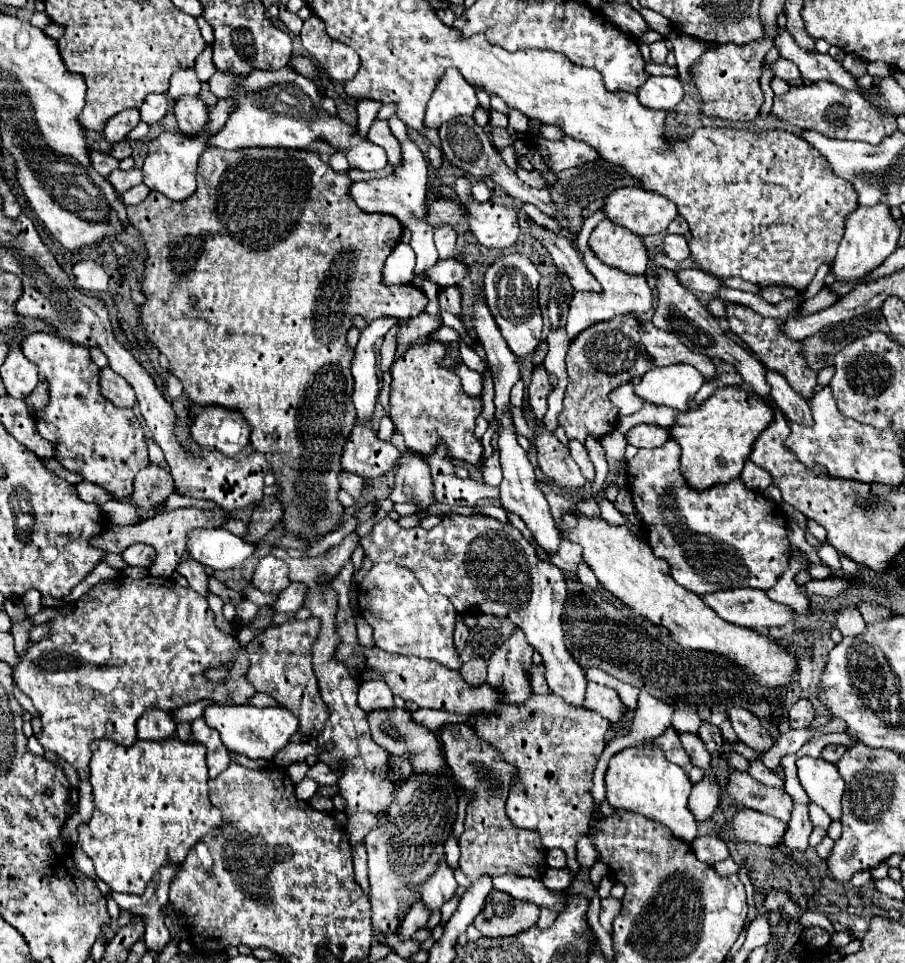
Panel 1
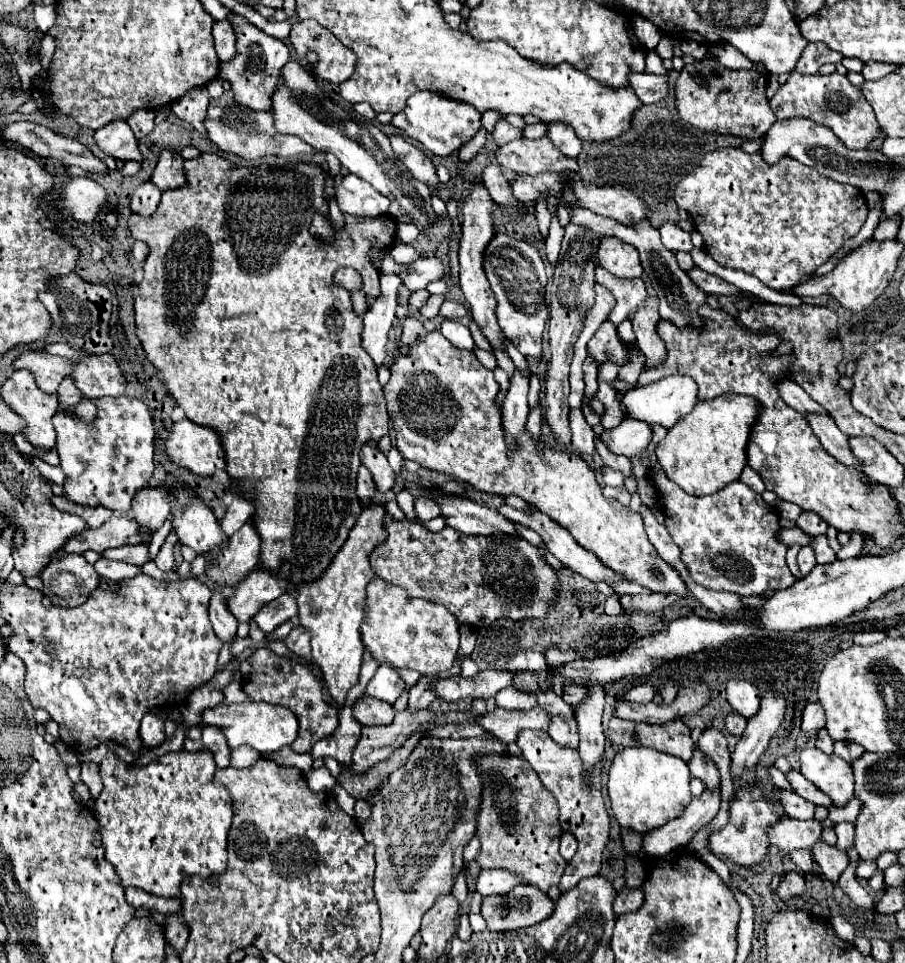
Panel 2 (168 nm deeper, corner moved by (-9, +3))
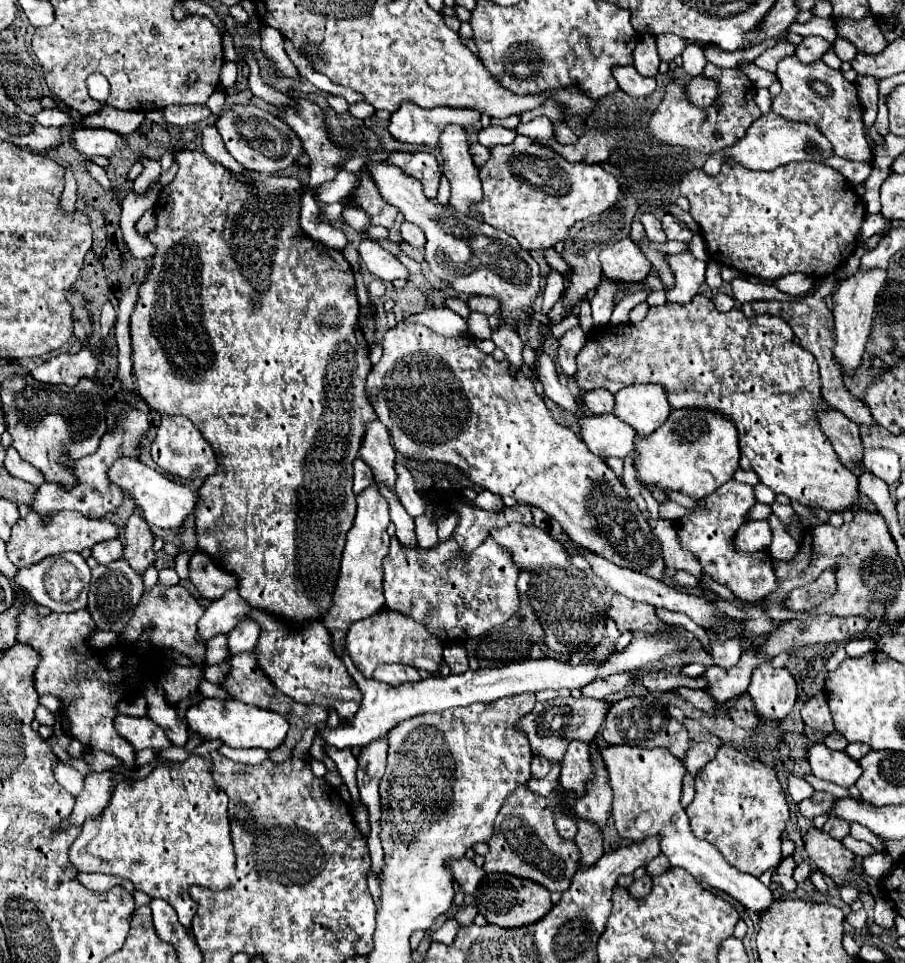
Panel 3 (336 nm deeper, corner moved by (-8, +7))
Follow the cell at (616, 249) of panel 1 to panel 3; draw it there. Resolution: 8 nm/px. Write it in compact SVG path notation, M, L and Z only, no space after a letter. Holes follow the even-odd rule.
M622 239L600 253L604 277L622 283L642 283L652 265L632 239Z

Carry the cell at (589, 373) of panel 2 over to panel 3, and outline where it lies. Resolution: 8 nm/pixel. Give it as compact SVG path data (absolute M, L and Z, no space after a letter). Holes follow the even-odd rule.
M584 299L582 301L582 307L580 307L582 311L580 311L580 325L582 325L582 329L584 329L584 333L588 333L590 329L592 329L592 317L590 317L590 303Z

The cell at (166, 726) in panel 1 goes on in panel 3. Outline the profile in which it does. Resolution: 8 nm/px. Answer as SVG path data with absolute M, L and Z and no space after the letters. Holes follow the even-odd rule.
M118 715L116 731L134 747L134 751L142 749L168 749L172 743L164 737L164 731L150 719L150 717L132 717L132 715Z

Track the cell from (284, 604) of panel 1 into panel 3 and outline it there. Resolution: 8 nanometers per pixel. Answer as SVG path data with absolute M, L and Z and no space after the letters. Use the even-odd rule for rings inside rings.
M252 619L240 621L240 625L236 625L232 633L228 633L228 655L254 651L258 635L260 635L260 627Z

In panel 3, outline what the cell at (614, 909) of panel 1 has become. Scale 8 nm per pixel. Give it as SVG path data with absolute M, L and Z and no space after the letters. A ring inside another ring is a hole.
M644 875L644 877L640 877L640 879L634 879L634 883L628 887L628 893L630 893L630 897L640 899L640 897L648 895L650 889L652 889L652 885L650 885L650 877Z

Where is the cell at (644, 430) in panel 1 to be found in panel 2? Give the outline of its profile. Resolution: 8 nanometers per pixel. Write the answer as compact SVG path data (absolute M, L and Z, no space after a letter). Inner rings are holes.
M625 417L617 429L603 431L601 435L605 445L613 453L625 457L641 455L643 451L647 451L647 447L651 445L651 437L653 437L651 427L645 425L643 421L633 421L631 417Z

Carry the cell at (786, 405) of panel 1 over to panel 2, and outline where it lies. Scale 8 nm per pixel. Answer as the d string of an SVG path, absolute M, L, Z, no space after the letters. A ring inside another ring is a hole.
M809 413L809 417L805 417L805 421L809 423L809 427L813 429L815 437L821 441L823 449L827 453L831 453L833 457L837 457L839 463L847 465L847 467L855 467L861 471L857 459L853 457L853 453L849 451L849 445L847 445L847 435L843 435L835 421L831 417L825 417L823 413Z

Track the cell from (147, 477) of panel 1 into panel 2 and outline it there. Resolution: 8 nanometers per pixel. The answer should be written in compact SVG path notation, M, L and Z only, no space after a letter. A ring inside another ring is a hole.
M147 485L133 497L133 517L141 523L143 531L157 531L169 515L169 499L165 497L165 485Z

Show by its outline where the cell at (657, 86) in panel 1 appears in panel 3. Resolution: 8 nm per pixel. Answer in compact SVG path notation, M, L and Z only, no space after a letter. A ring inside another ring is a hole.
M634 65L612 67L612 75L616 77L618 87L632 97L646 97L656 89L656 79L640 75Z

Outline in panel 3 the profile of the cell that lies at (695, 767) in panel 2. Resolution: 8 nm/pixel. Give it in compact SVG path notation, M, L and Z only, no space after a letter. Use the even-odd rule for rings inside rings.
M720 747L716 757L696 775L694 787L696 797L686 813L690 817L690 829L698 839L716 845L732 867L754 877L780 863L780 835L790 819L790 809L770 767L742 751Z

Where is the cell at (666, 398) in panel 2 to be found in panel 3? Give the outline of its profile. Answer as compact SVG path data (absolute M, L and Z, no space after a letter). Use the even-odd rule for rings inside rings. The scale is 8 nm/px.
M630 385L620 389L616 395L612 413L636 429L638 437L656 431L670 415L672 407L660 385Z

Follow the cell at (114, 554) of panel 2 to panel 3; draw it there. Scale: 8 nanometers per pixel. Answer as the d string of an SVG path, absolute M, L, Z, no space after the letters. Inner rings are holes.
M108 539L102 543L96 543L92 547L92 557L100 563L100 565L108 565L110 561L116 561L124 555L124 547L118 539Z

